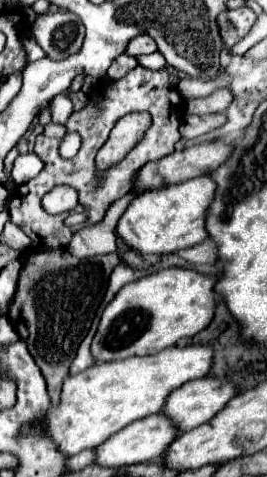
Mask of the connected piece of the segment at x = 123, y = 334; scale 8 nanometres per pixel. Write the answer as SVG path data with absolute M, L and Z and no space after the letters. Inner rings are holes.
M168 268L126 284L102 312L100 328L90 344L94 362L150 356L184 338L192 338L204 330L214 316L214 282L216 278L194 270Z

